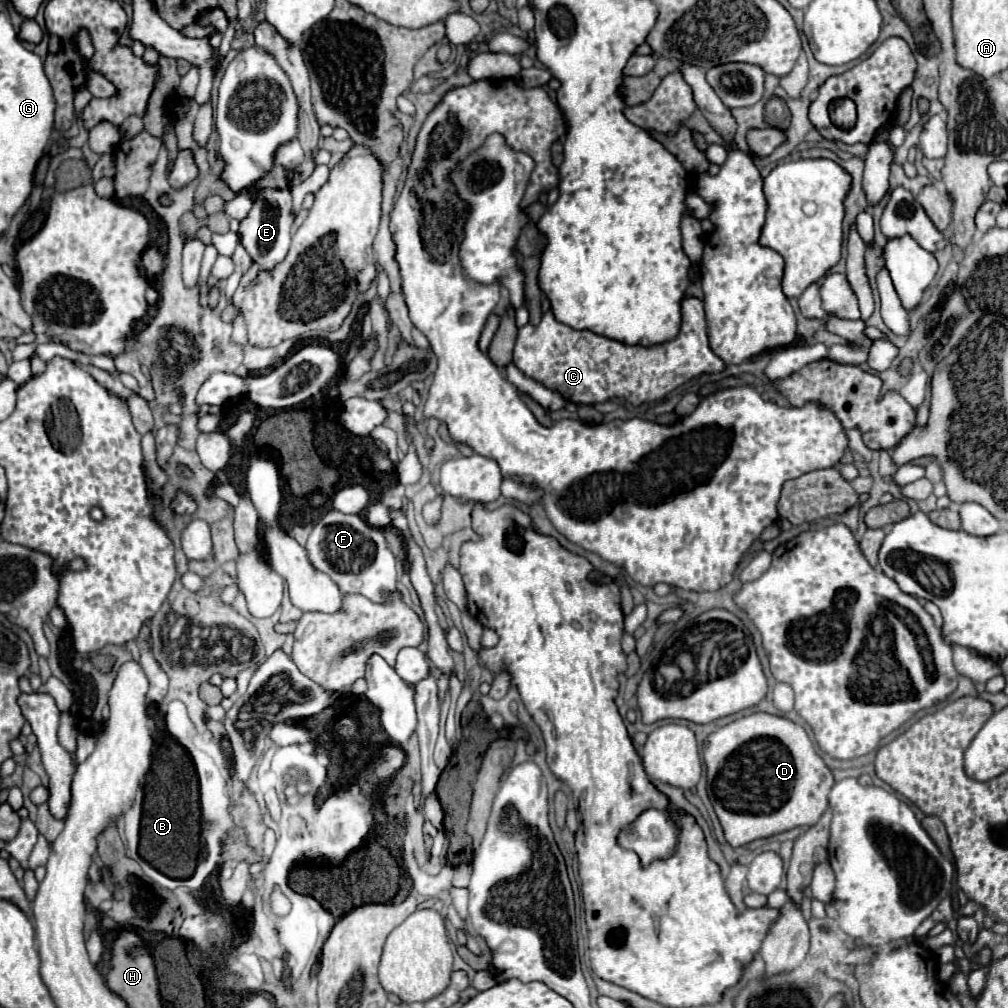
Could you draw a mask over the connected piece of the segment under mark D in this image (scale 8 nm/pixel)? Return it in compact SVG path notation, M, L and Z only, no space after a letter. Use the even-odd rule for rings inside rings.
M752 713L752 715L746 715L746 717L740 717L720 729L716 729L714 733L708 735L708 741L704 745L704 763L706 763L706 771L708 771L708 795L710 795L710 801L714 805L714 811L720 819L720 825L724 829L724 837L726 841L732 845L732 847L742 847L742 845L748 845L756 839L764 839L764 837L772 837L772 835L778 835L778 833L784 833L784 831L790 831L794 827L810 827L814 823L818 823L818 817L822 817L822 813L828 809L828 793L834 785L834 775L832 771L826 767L826 763L822 761L822 757L814 751L812 747L812 741L808 739L806 731L786 719L786 717L778 717L778 715L768 715L768 713Z

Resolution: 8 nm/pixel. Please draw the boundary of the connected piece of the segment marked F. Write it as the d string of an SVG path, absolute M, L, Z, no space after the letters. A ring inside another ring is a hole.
M328 511L314 525L314 531L312 531L310 539L308 539L306 551L308 551L308 557L310 557L312 565L318 571L330 575L336 581L336 585L340 587L342 593L358 593L358 595L364 595L370 601L388 601L390 599L390 593L396 593L398 591L396 559L394 559L394 555L390 551L390 545L386 543L386 539L380 533L380 529L370 527L360 515L344 515L344 513L338 513L338 511Z

